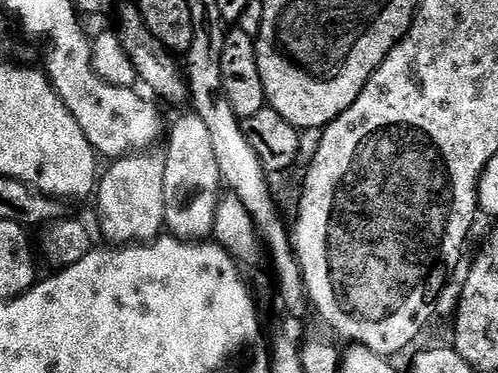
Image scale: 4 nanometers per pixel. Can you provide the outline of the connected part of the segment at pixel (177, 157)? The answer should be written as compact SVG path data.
M190 113L183 119L174 123L174 128L169 128L168 138L165 140L166 151L164 158L166 168L164 169L164 205L166 206L165 230L173 235L175 239L187 241L202 241L213 232L216 221L216 209L218 200L224 194L224 184L220 165L216 165L216 148L212 145L212 133L208 133L208 125L196 113Z

